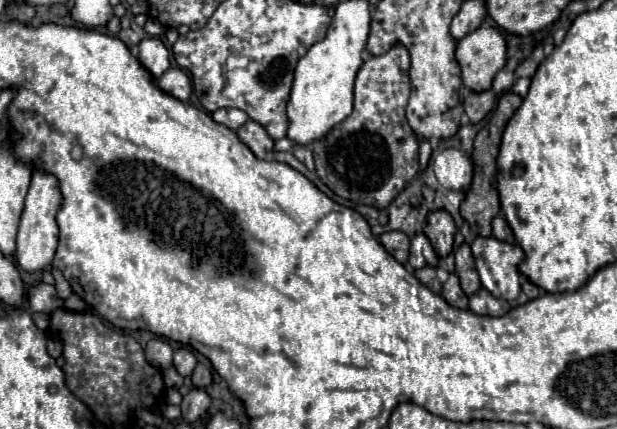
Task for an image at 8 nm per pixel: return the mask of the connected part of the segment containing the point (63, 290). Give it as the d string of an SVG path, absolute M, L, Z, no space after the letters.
M53 267L51 269L51 273L55 279L55 288L57 290L58 296L60 296L60 298L63 300L66 300L73 293L70 284L62 276L62 273L56 268Z

